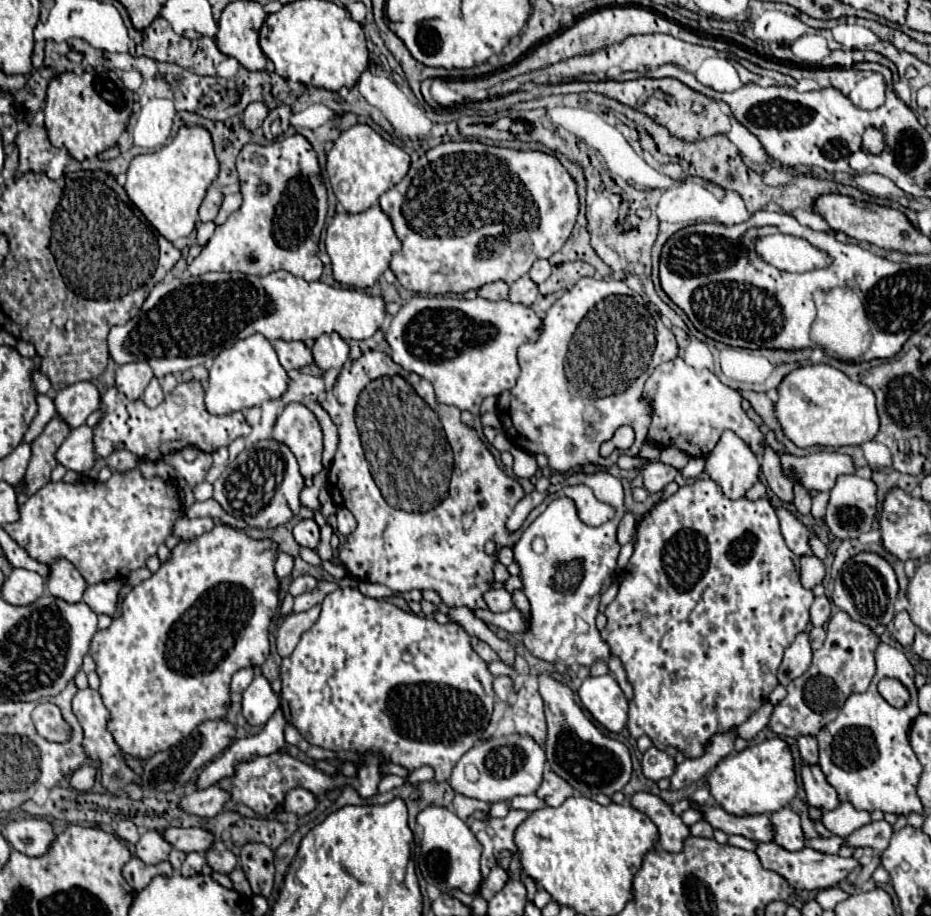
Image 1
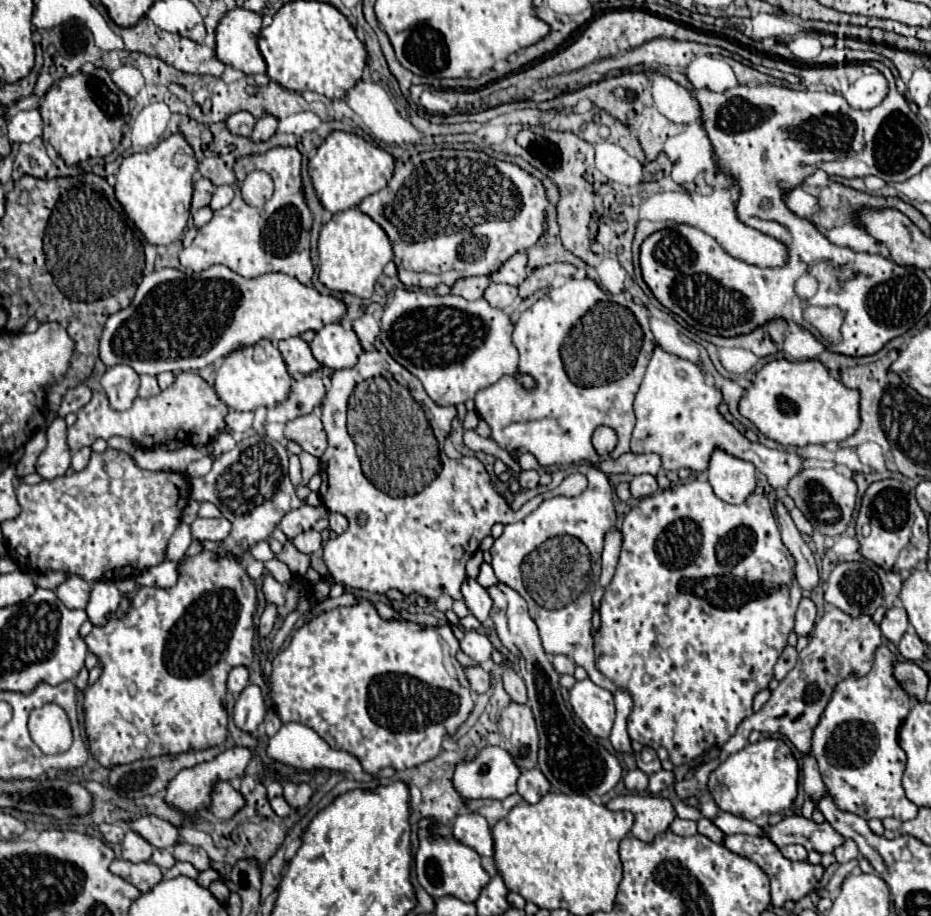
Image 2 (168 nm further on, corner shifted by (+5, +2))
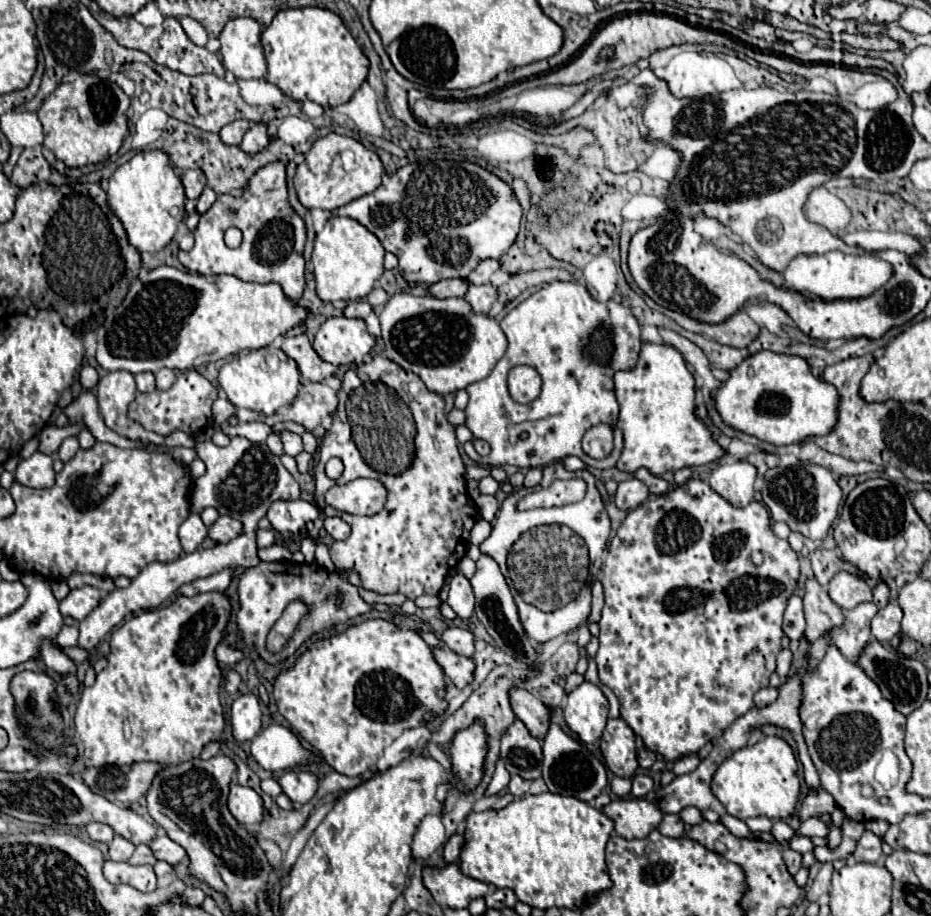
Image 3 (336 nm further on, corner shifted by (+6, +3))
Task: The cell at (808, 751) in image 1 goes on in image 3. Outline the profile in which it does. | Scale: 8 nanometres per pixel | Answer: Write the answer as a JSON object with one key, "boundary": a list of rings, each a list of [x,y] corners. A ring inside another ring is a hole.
{"boundary":[[[823,788],[817,790],[809,790],[809,794],[803,798],[801,810],[799,810],[799,818],[805,820],[809,816],[819,816],[819,814],[831,814],[837,808],[833,796],[829,792],[825,792]]]}

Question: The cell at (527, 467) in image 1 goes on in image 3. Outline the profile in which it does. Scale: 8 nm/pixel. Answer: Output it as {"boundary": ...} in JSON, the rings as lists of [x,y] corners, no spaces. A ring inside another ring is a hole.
{"boundary":[[[490,475],[480,480],[479,489],[481,494],[495,495],[495,493],[499,488],[500,488],[500,483],[497,482]]]}

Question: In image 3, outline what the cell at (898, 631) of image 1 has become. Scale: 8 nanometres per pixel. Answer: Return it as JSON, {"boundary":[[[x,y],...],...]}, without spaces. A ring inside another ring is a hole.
{"boundary":[[[887,604],[873,618],[873,622],[871,622],[871,634],[879,642],[889,642],[897,632],[901,632],[901,618],[903,618],[901,608],[897,604]]]}

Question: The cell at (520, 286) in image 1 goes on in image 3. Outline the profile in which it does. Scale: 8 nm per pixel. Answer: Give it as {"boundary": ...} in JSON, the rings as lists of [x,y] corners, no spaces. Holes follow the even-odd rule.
{"boundary":[[[469,286],[469,292],[465,294],[465,300],[473,306],[473,312],[487,314],[493,302],[497,302],[499,290],[495,286]]]}

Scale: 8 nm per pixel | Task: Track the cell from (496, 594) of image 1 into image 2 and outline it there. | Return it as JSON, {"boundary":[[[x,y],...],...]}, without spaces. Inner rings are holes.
{"boundary":[[[468,577],[464,583],[462,583],[462,597],[464,597],[464,603],[470,611],[470,615],[474,615],[480,623],[486,621],[490,609],[492,609],[492,601],[486,593],[486,589],[482,585],[478,585],[476,579]]]}

